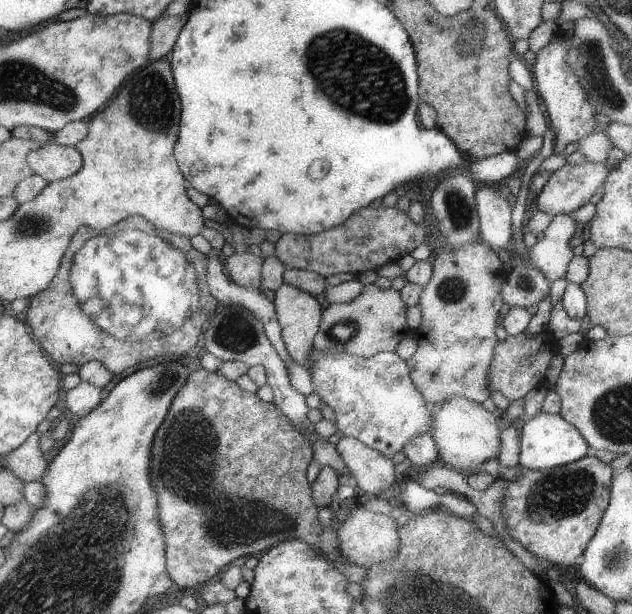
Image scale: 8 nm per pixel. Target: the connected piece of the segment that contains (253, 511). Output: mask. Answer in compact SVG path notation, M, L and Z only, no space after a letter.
M203 368L190 372L190 378L172 402L163 428L158 428L159 440L155 440L155 488L163 496L159 524L167 545L166 571L177 586L193 592L193 586L205 585L235 558L263 552L263 548L271 548L287 538L305 541L331 562L351 564L339 554L335 524L321 524L313 484L305 478L313 460L311 443L295 430L291 420L279 420L279 410L273 402L264 401L256 393L239 388L235 381Z

